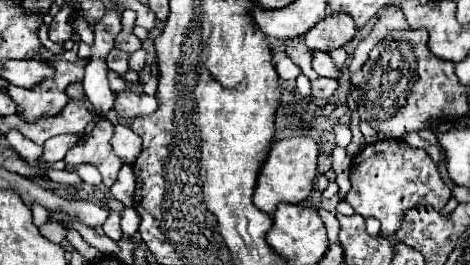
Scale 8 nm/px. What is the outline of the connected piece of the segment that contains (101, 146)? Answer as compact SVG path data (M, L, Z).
M99 118L95 122L95 128L91 134L83 134L81 140L67 152L65 162L75 166L75 164L93 164L101 176L103 184L111 188L111 184L117 178L117 172L121 170L123 162L113 154L111 148L111 138L113 135L113 125L107 118Z

